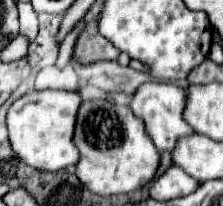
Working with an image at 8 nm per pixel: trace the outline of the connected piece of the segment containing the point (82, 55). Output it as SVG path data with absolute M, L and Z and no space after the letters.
M94 17L82 29L72 57L80 63L92 63L94 59L118 59L118 55L116 47L98 33L98 17Z

